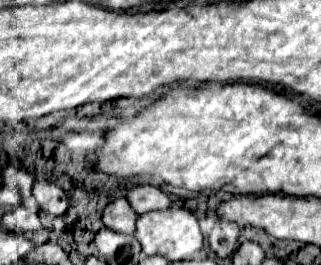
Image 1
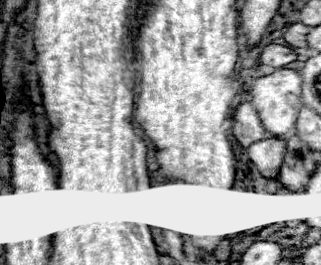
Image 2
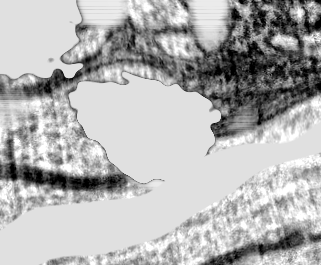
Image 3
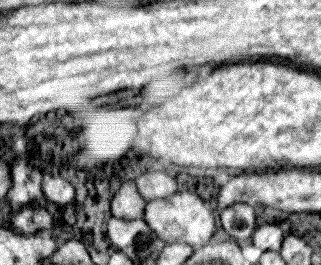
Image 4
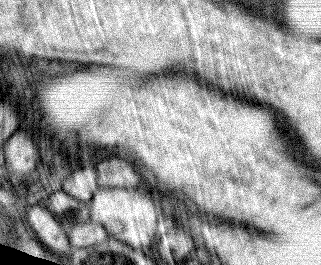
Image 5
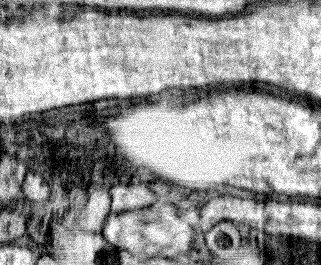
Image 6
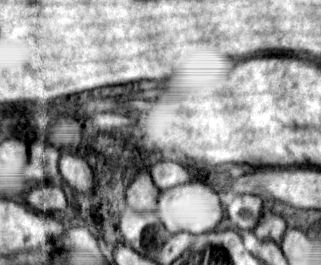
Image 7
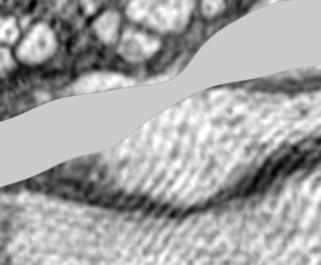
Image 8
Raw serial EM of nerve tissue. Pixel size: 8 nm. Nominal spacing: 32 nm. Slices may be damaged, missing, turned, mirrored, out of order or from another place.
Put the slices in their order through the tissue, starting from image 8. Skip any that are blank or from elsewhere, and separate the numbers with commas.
8, 2, 5, 1, 7, 4, 3, 6

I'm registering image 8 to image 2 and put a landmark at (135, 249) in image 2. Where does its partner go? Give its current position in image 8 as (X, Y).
(78, 218)

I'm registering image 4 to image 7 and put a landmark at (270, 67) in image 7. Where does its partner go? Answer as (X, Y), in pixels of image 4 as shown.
(247, 73)

